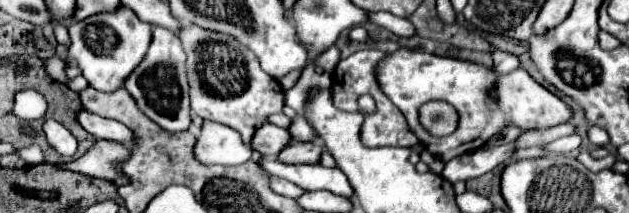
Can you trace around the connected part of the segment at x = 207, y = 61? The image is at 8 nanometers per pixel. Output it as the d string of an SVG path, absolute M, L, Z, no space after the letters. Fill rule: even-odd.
M193 24L181 26L175 34L187 54L191 110L203 120L219 122L237 130L243 136L243 142L249 144L251 134L267 120L267 116L283 110L285 96L281 84L263 72L259 58L231 34L205 30Z

